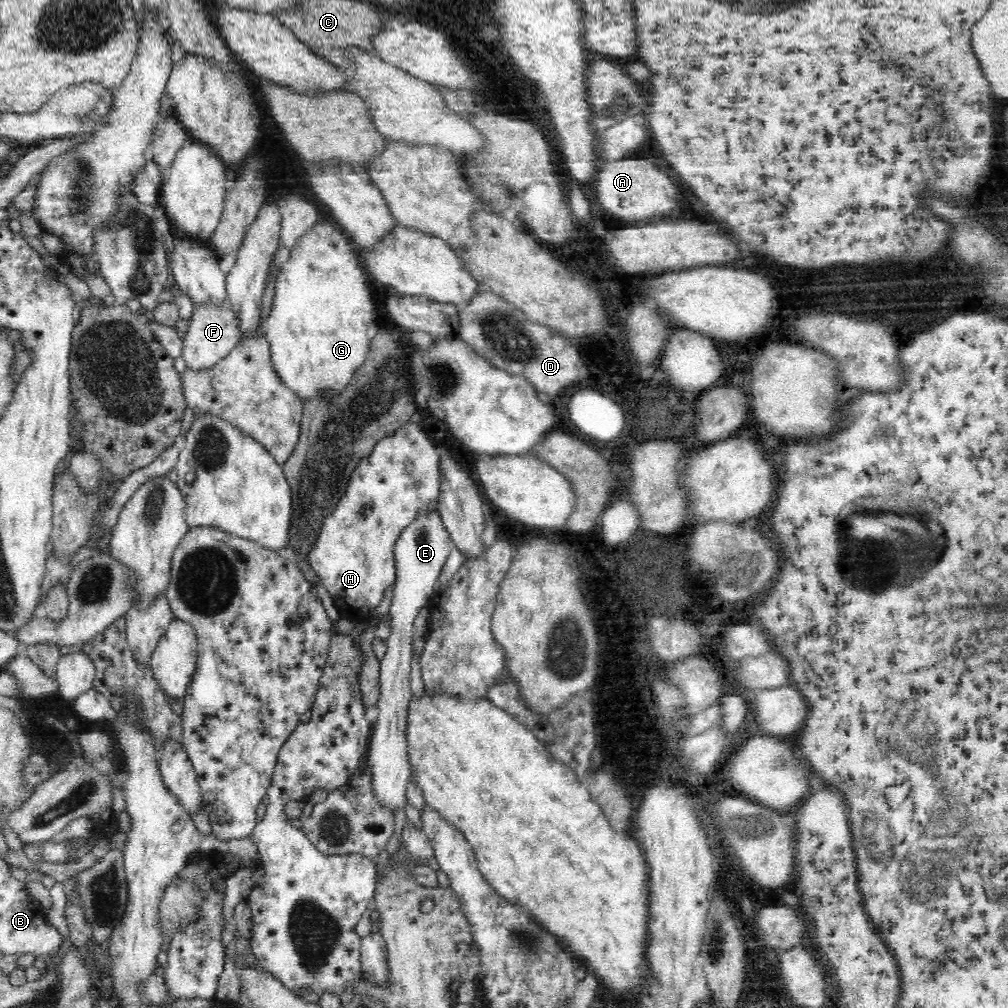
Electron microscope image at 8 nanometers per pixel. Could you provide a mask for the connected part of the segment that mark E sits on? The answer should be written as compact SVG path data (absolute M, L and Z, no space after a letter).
M434 510L426 516L418 516L407 527L395 545L397 576L394 580L393 598L390 606L391 634L388 637L383 656L380 658L380 696L376 708L379 711L376 723L372 725L368 750L368 766L372 768L372 783L378 799L392 810L404 810L406 806L406 784L413 774L408 753L408 719L412 668L413 622L422 606L426 606L437 589L436 582L447 562L452 546L450 536L439 513Z

